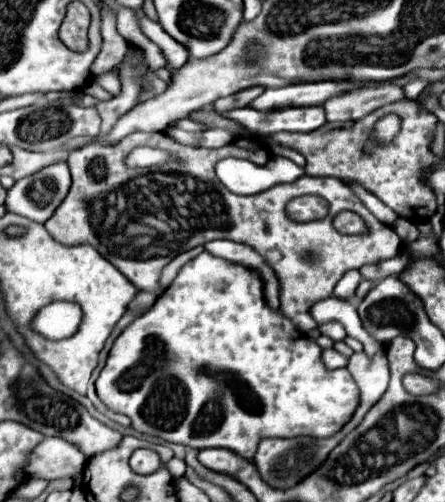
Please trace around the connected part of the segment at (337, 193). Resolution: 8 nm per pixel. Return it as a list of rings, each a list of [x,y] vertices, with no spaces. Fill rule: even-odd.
[[[135,132],[115,146],[87,144],[69,154],[67,164],[73,184],[67,198],[45,222],[45,228],[61,244],[93,244],[105,260],[109,260],[127,280],[131,280],[133,286],[157,292],[157,296],[161,294],[157,286],[161,268],[177,254],[209,240],[233,240],[249,244],[277,272],[277,280],[281,280],[279,310],[303,334],[317,328],[317,322],[311,316],[311,306],[329,298],[345,272],[393,258],[403,248],[403,242],[395,230],[387,224],[381,224],[359,202],[351,188],[337,178],[303,175],[292,184],[279,184],[256,195],[242,196],[229,192],[215,176],[215,164],[229,156],[267,164],[269,150],[251,138],[239,138],[217,150],[193,148],[177,144],[161,132]],[[135,146],[165,150],[173,154],[175,160],[151,168],[127,168],[123,158]],[[308,193],[325,198],[331,206],[331,214],[327,214],[323,220],[303,224],[289,220],[285,216],[285,204]],[[341,210],[359,210],[359,216],[369,226],[369,234],[339,234],[333,226],[333,218]]]

